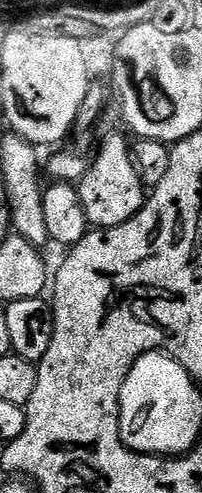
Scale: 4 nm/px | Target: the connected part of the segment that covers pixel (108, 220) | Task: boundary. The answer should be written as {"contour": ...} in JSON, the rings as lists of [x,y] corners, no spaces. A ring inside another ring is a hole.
{"contour":[[[111,134],[99,146],[95,159],[90,159],[86,174],[77,183],[83,211],[92,227],[125,224],[143,207],[145,187],[135,167],[132,143],[119,134]]]}

